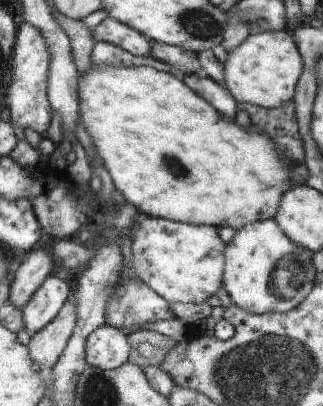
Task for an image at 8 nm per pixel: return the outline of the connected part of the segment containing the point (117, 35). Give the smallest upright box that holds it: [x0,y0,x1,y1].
[91,17,152,57]

